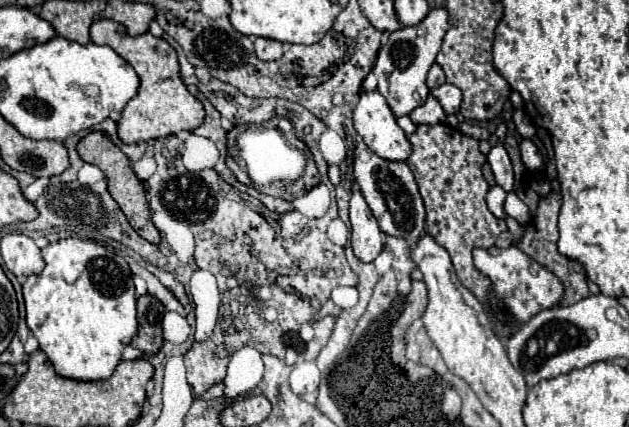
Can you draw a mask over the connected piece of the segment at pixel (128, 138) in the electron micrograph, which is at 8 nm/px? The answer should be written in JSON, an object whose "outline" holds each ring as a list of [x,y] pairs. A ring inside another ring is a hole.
{"outline":[[[101,19],[91,25],[91,41],[97,45],[111,47],[135,69],[141,81],[139,93],[133,99],[129,99],[129,103],[121,111],[121,119],[117,121],[117,135],[123,143],[139,143],[139,141],[169,137],[183,129],[193,131],[203,123],[203,115],[205,115],[203,105],[183,85],[179,77],[177,55],[169,47],[169,43],[153,37],[151,33],[131,37],[127,35],[123,25],[111,19]]]}

